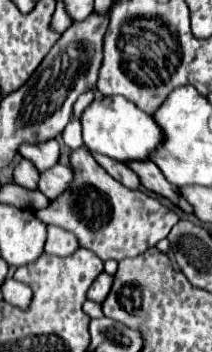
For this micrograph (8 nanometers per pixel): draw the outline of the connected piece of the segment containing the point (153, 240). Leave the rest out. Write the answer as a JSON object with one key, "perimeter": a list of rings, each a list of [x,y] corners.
{"perimeter":[[[84,145],[72,149],[70,167],[74,179],[66,191],[52,199],[48,207],[34,213],[44,225],[58,225],[66,231],[72,231],[80,247],[94,251],[102,261],[122,261],[126,257],[140,255],[164,239],[178,221],[178,215],[162,205],[156,197],[150,197],[142,191],[132,191],[120,181],[112,179],[108,171],[104,171],[104,167],[92,159],[92,153]]]}

